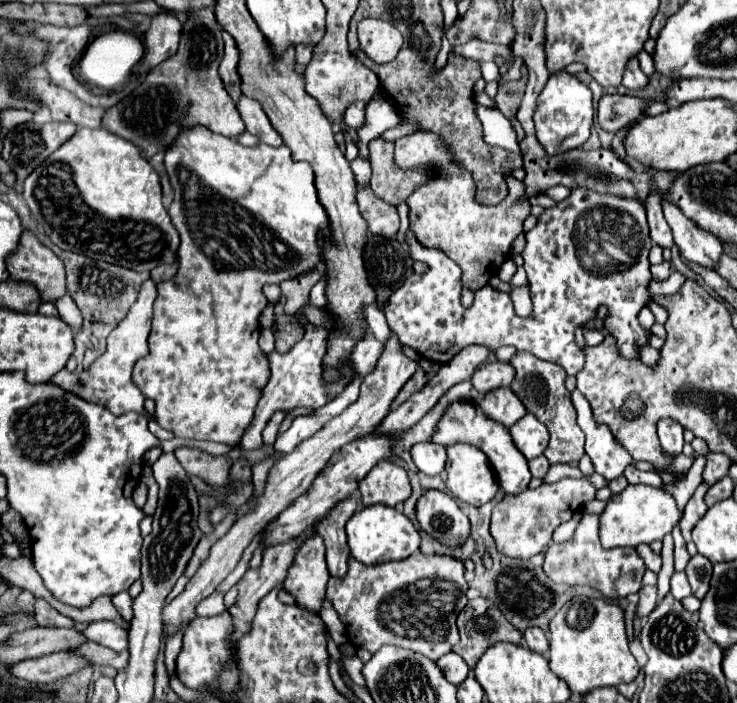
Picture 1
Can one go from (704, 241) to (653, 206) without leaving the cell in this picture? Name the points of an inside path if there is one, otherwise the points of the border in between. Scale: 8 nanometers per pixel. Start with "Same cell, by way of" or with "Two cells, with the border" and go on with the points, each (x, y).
Two cells, with the border (663, 201), (664, 218), (666, 218), (666, 222), (668, 222), (671, 228), (675, 245)

